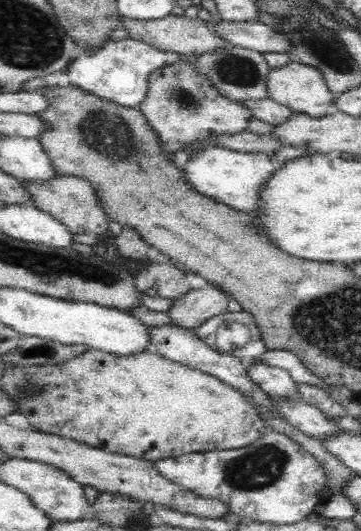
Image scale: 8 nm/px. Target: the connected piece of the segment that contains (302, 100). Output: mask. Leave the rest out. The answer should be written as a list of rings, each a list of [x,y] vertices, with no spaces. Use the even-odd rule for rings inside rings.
[[[298,62],[287,63],[287,65],[277,69],[270,69],[267,92],[271,93],[270,98],[273,101],[279,102],[296,113],[307,114],[315,118],[333,111],[335,109],[334,101],[337,100],[331,89],[327,88],[327,81],[325,81],[319,68]]]

